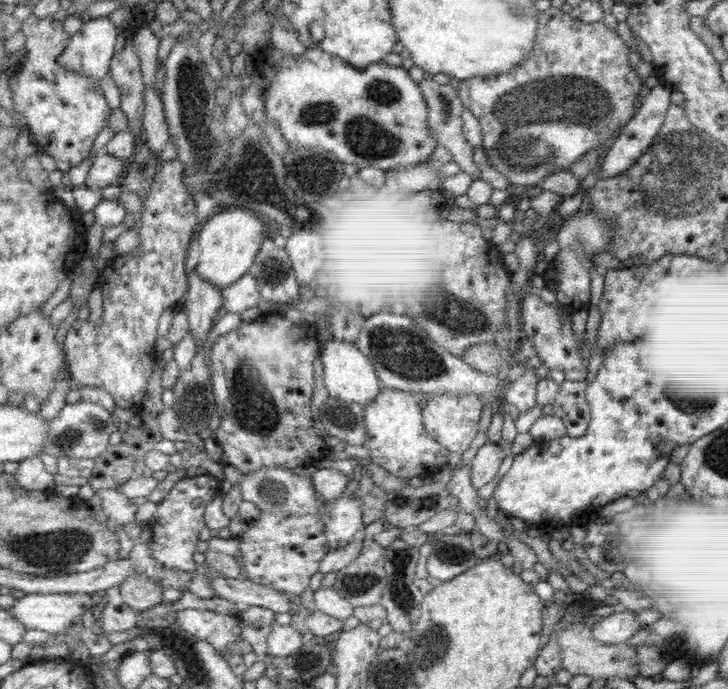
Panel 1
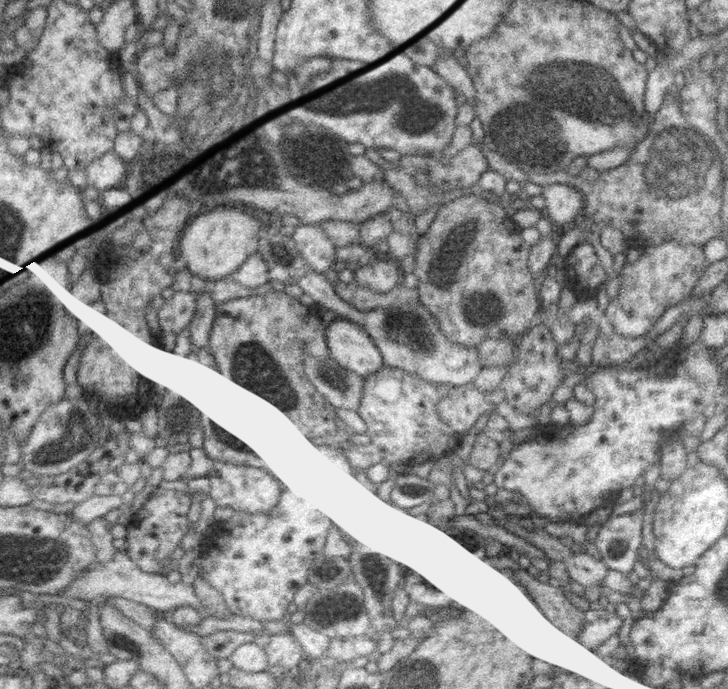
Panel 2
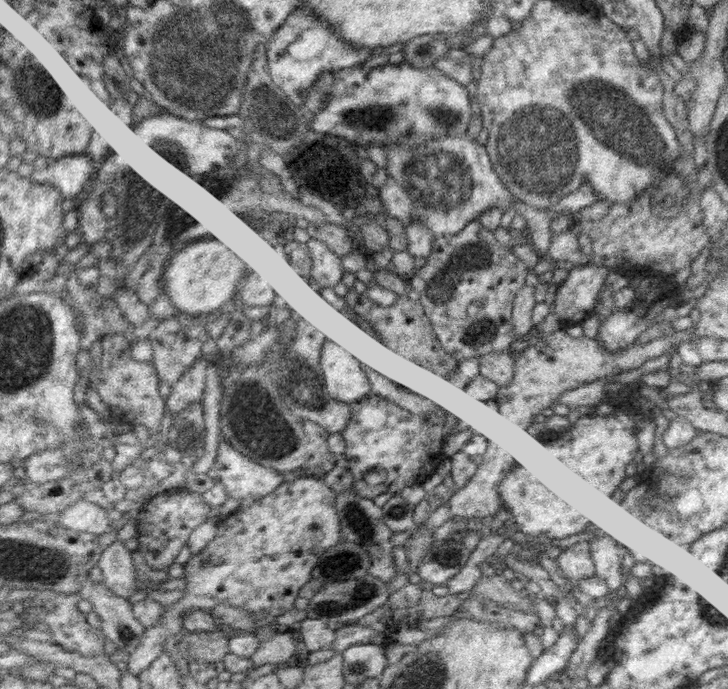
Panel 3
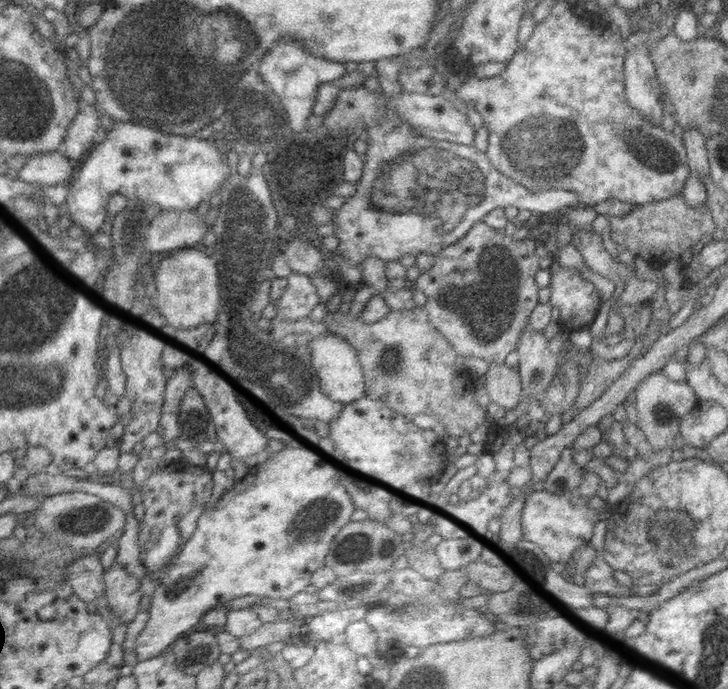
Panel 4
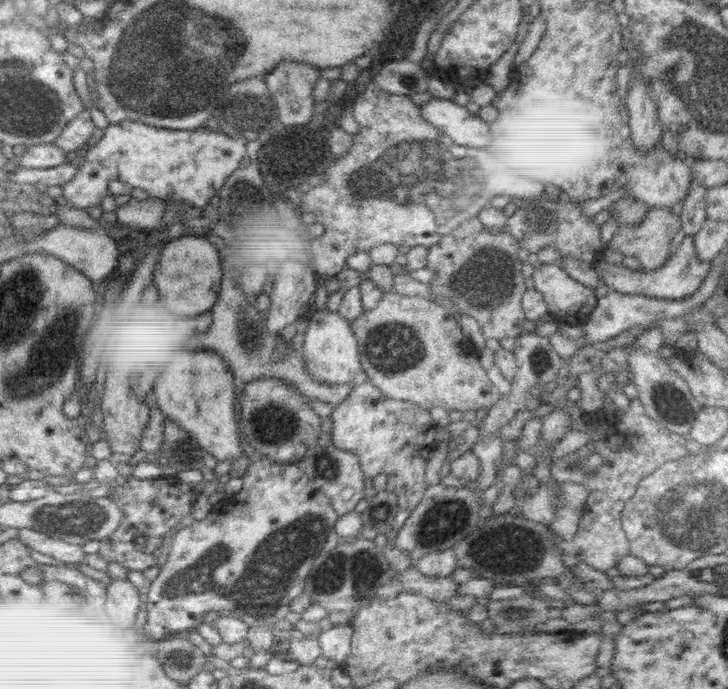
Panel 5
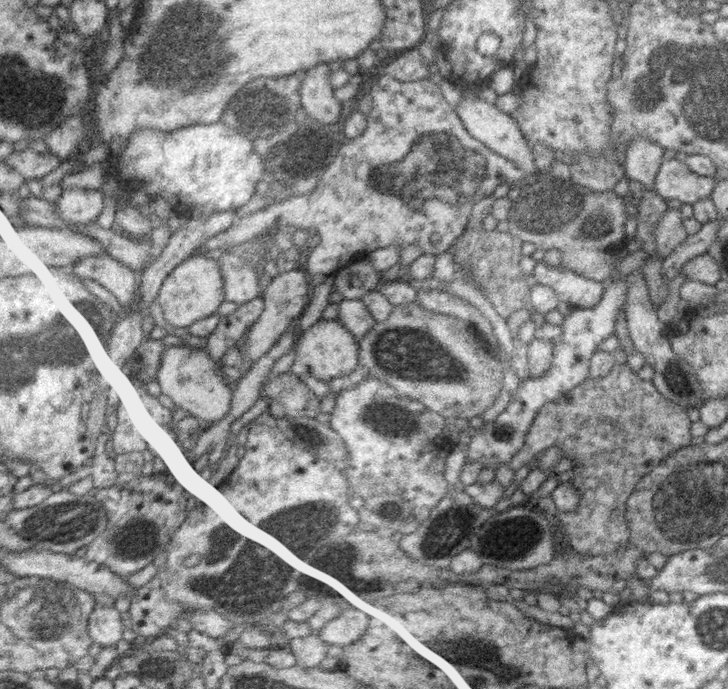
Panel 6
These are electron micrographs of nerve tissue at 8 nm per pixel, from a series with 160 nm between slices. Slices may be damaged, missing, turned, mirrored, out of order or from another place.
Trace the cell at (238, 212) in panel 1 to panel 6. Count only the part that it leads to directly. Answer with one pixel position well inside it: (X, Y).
(195, 291)

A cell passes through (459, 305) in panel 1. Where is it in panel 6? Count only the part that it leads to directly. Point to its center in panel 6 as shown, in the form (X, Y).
(490, 261)

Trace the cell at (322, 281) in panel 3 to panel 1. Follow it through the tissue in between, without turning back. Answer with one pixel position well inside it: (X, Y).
(306, 251)

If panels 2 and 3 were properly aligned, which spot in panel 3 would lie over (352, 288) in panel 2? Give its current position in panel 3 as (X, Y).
(361, 299)

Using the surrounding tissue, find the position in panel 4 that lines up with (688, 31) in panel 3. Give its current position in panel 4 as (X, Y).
(676, 31)

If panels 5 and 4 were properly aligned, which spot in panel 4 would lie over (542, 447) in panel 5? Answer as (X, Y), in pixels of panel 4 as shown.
(534, 467)

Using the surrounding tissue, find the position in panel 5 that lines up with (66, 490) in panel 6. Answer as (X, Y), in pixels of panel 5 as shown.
(58, 489)

